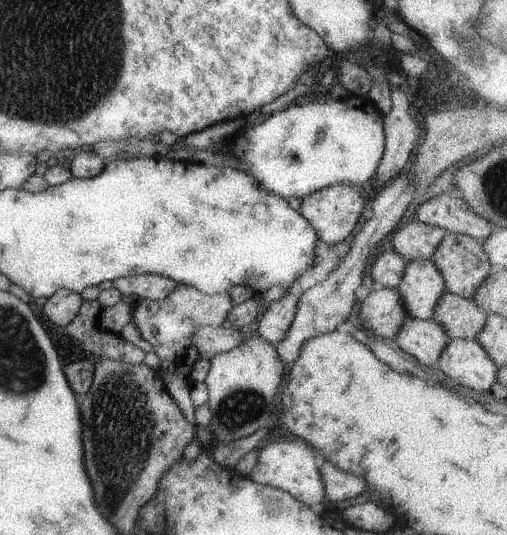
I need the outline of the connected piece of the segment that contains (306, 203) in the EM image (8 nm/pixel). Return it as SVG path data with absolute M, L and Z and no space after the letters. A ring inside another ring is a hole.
M338 183L320 189L302 197L301 200L297 210L314 227L318 240L325 245L334 245L349 236L350 231L356 227L365 205L365 197L360 186L350 183Z

